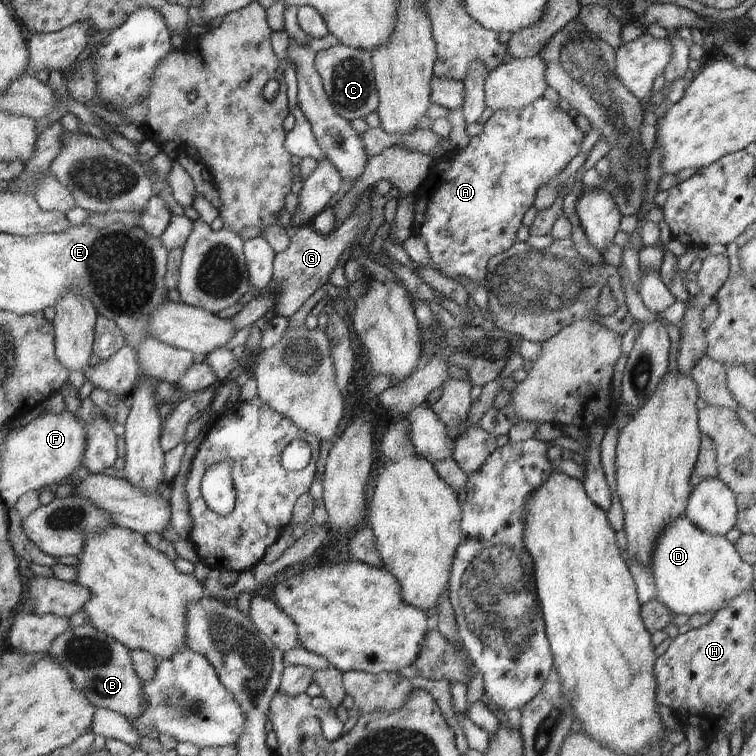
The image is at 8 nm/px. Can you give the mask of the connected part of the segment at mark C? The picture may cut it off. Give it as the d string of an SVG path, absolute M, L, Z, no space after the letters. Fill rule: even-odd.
M336 45L317 49L315 67L321 76L324 90L335 111L346 120L364 118L379 108L379 96L375 85L371 52L369 50Z

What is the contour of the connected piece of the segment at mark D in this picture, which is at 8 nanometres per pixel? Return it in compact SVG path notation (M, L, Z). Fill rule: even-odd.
M685 514L671 520L655 540L649 570L658 589L656 598L674 615L718 612L735 596L752 588L754 581L752 565L742 560L734 544L725 536L714 536L695 527Z

